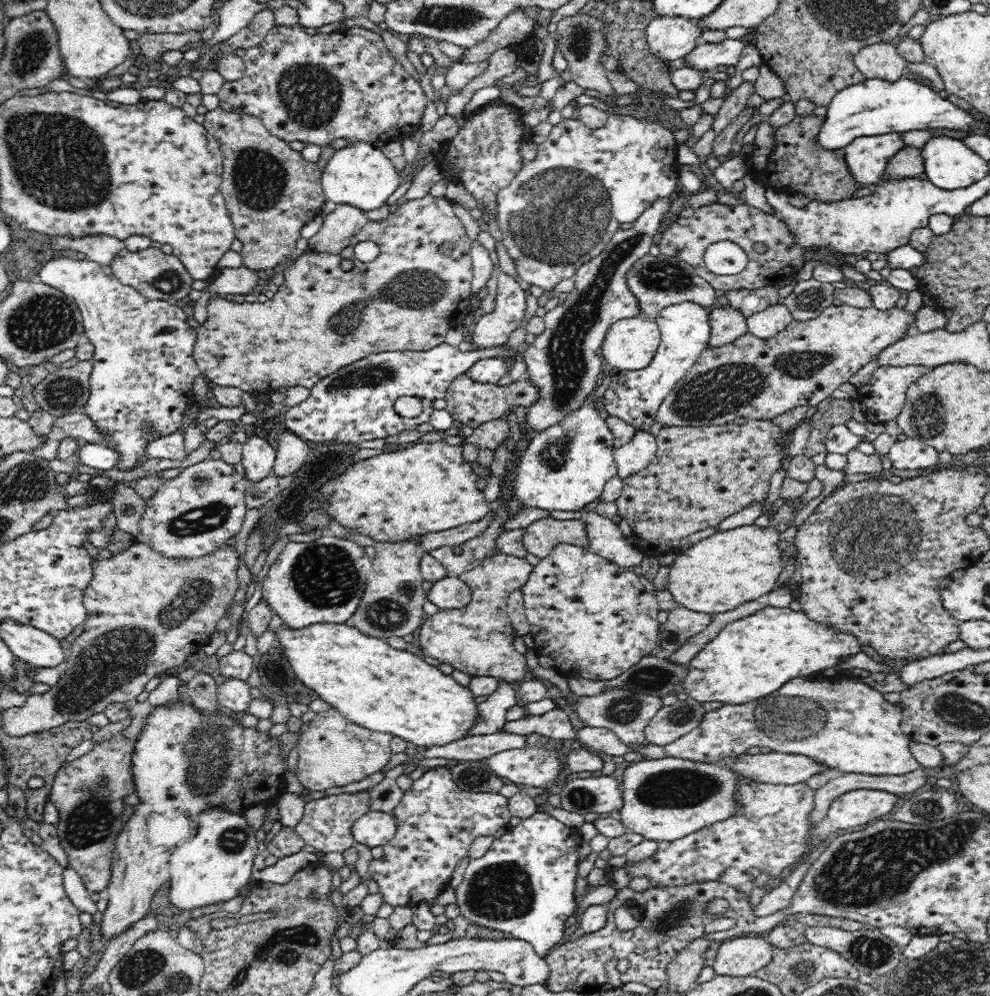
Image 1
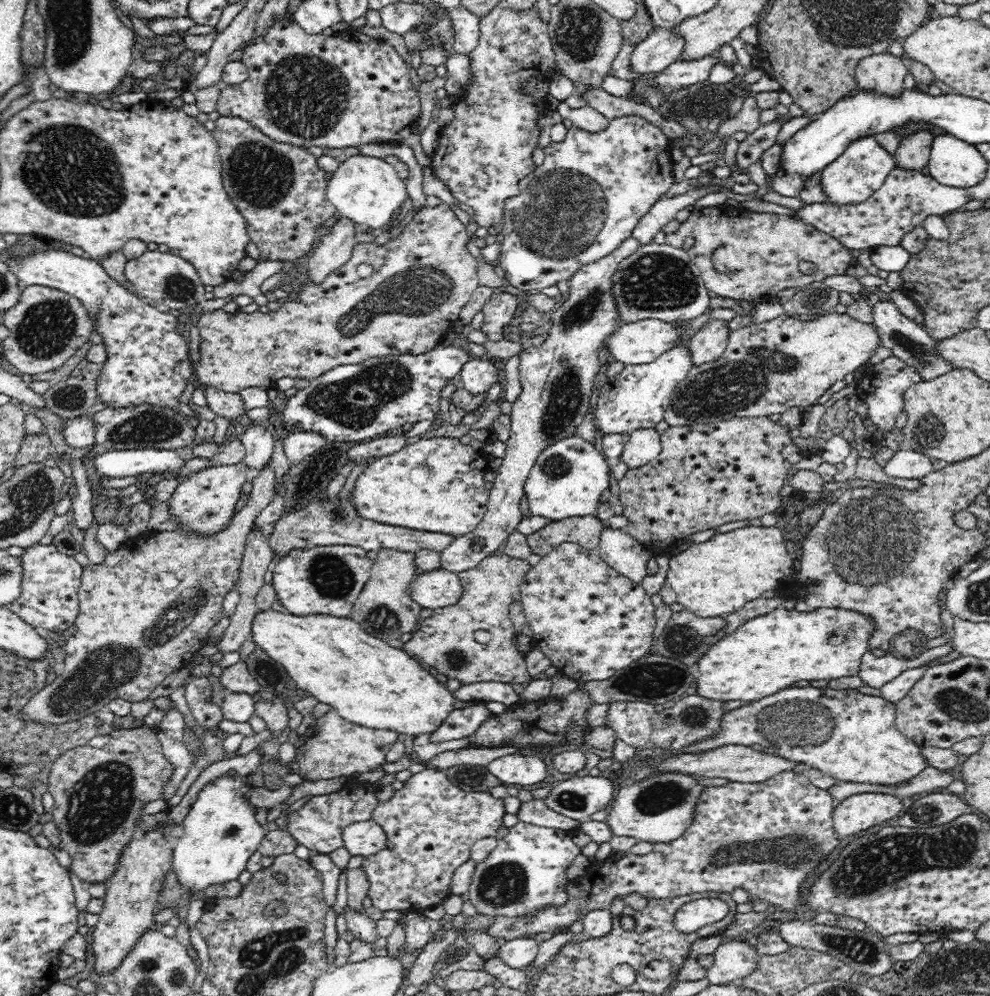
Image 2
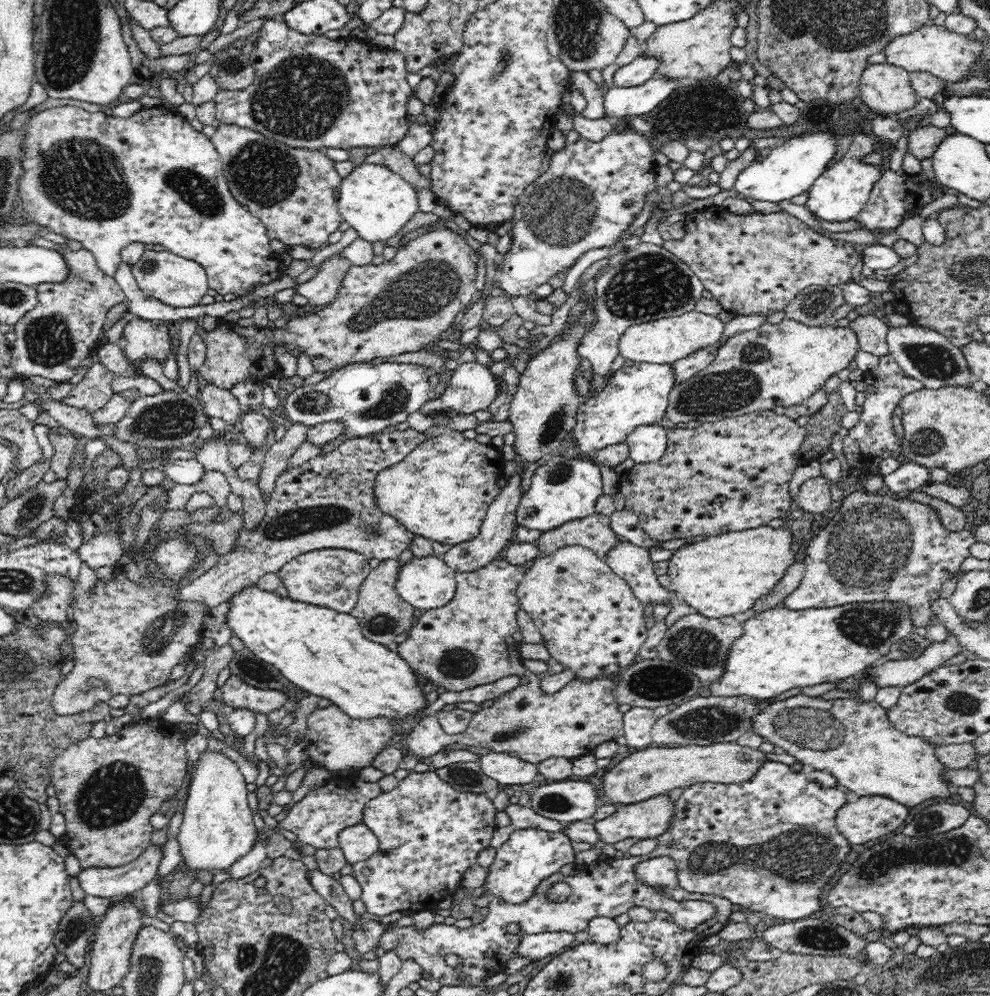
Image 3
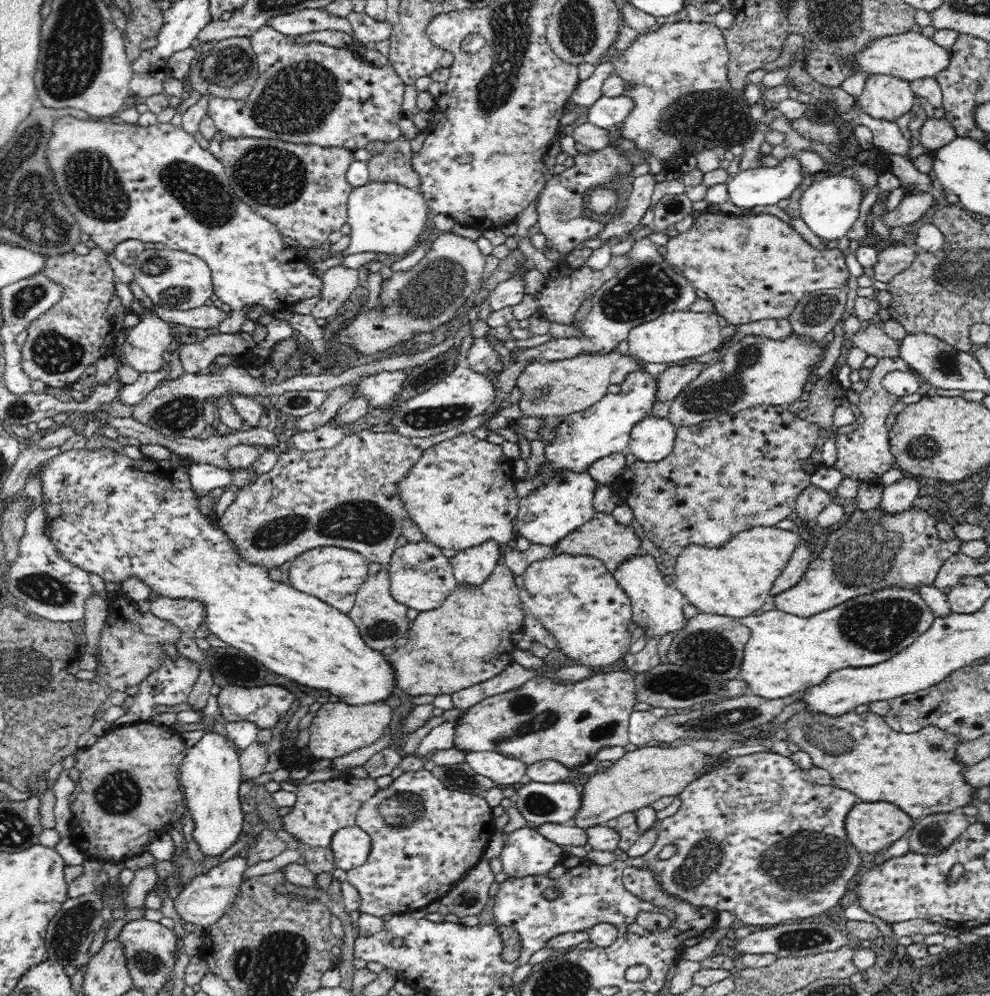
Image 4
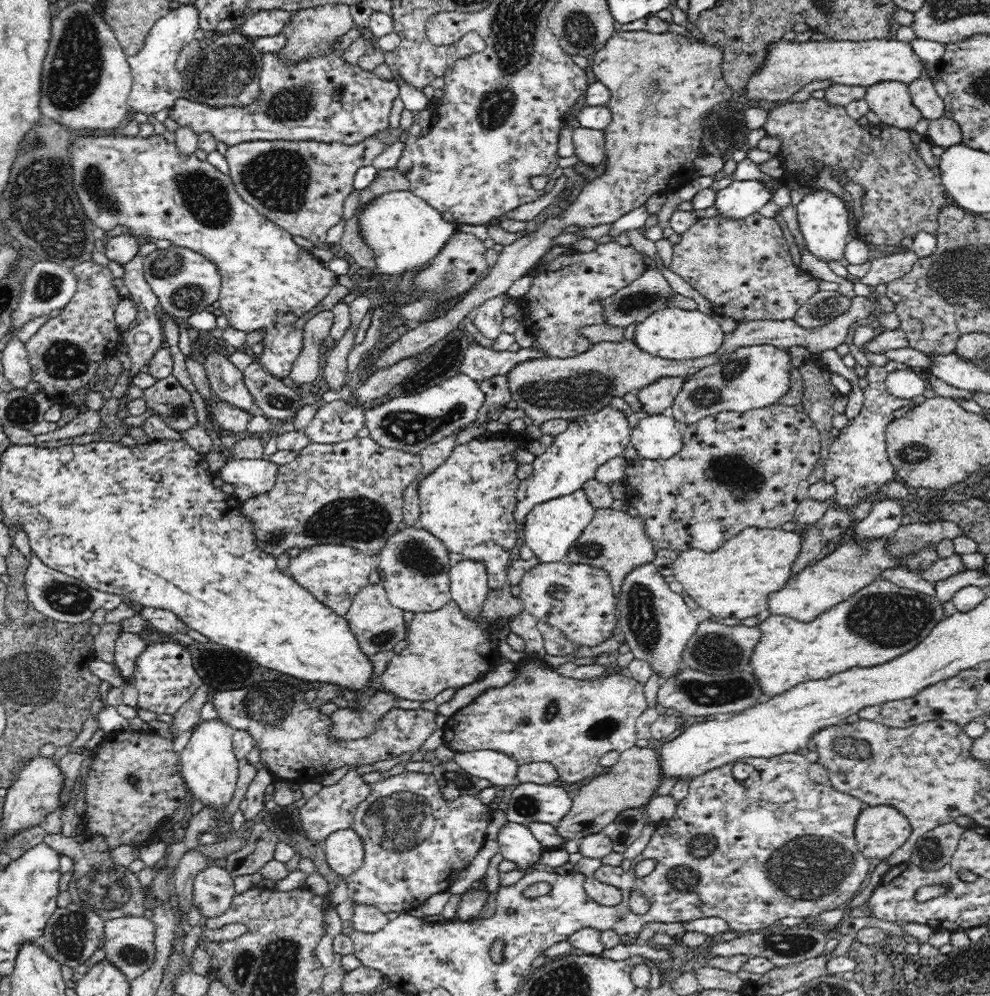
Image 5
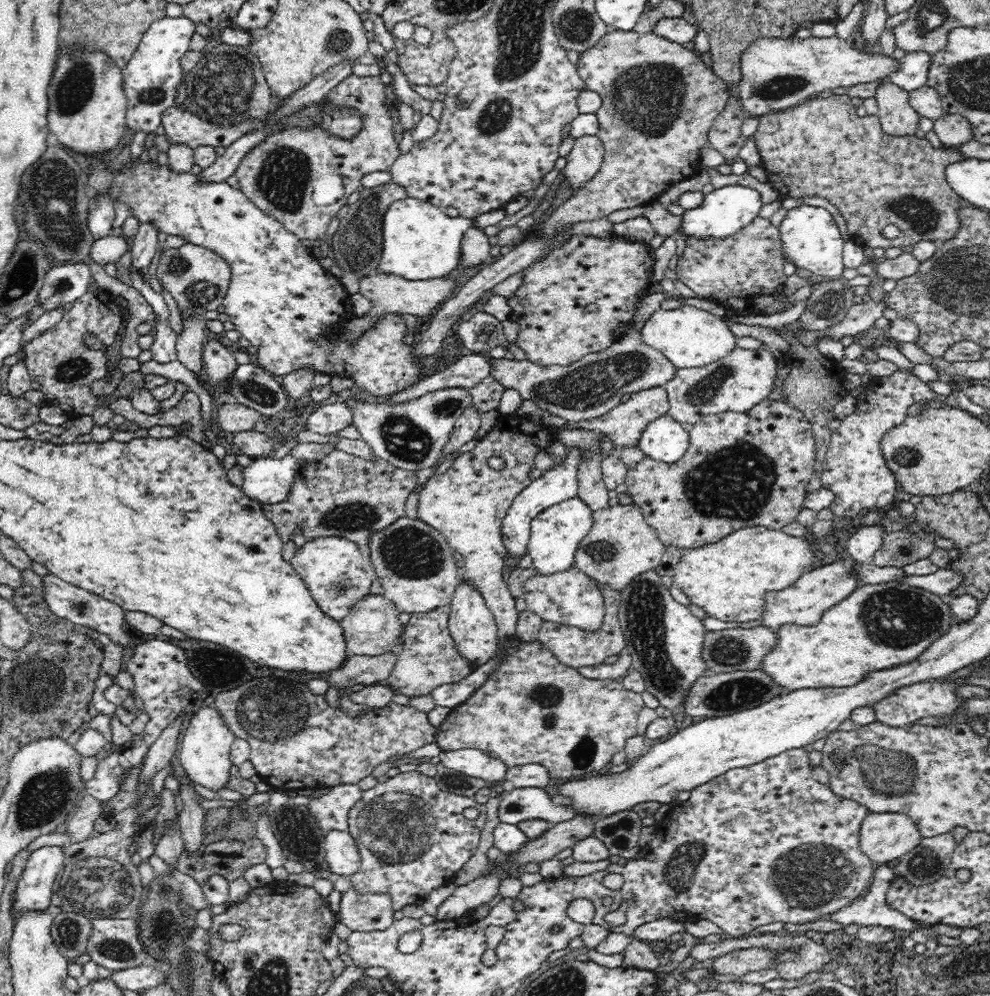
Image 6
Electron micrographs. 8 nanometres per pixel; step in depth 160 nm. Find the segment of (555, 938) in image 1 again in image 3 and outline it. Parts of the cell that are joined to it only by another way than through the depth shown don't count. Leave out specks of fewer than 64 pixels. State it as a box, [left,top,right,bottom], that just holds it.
[485,828,574,904]

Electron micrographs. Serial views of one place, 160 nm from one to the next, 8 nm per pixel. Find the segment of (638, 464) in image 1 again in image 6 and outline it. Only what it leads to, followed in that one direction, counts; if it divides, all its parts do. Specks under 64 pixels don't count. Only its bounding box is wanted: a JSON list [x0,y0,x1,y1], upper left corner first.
[639,415,689,463]

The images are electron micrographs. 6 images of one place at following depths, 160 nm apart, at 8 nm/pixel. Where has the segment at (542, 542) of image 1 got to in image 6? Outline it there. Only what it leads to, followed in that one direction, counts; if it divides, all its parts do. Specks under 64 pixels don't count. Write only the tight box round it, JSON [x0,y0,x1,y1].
[575,502,666,591]

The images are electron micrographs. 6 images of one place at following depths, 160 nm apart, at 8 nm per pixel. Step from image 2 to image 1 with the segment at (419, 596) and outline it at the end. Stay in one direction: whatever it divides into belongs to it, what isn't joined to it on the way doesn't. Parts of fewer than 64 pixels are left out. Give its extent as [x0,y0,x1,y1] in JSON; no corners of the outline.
[426,576,471,610]

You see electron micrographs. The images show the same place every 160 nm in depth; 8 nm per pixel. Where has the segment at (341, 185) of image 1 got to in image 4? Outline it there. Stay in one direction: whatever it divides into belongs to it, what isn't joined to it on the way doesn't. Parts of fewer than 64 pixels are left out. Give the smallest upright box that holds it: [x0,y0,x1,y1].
[344,182,428,258]

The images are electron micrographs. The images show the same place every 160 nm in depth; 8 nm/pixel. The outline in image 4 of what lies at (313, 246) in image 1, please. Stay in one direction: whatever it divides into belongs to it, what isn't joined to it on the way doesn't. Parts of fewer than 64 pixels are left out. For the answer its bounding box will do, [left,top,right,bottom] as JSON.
[310,265,358,322]

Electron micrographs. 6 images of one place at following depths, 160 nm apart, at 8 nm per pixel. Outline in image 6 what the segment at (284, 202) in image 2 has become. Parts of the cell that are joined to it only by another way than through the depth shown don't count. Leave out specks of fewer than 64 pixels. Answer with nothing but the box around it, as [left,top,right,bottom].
[235,73,401,240]

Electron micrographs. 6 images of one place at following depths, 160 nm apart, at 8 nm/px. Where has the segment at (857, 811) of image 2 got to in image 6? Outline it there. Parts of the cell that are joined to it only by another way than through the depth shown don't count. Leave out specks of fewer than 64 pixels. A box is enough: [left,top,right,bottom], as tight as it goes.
[859,813,921,865]

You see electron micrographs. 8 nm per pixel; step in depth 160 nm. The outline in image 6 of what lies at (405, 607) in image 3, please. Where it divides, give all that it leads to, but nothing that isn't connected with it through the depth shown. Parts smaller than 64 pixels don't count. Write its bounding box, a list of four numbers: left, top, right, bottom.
[338,595,403,656]

